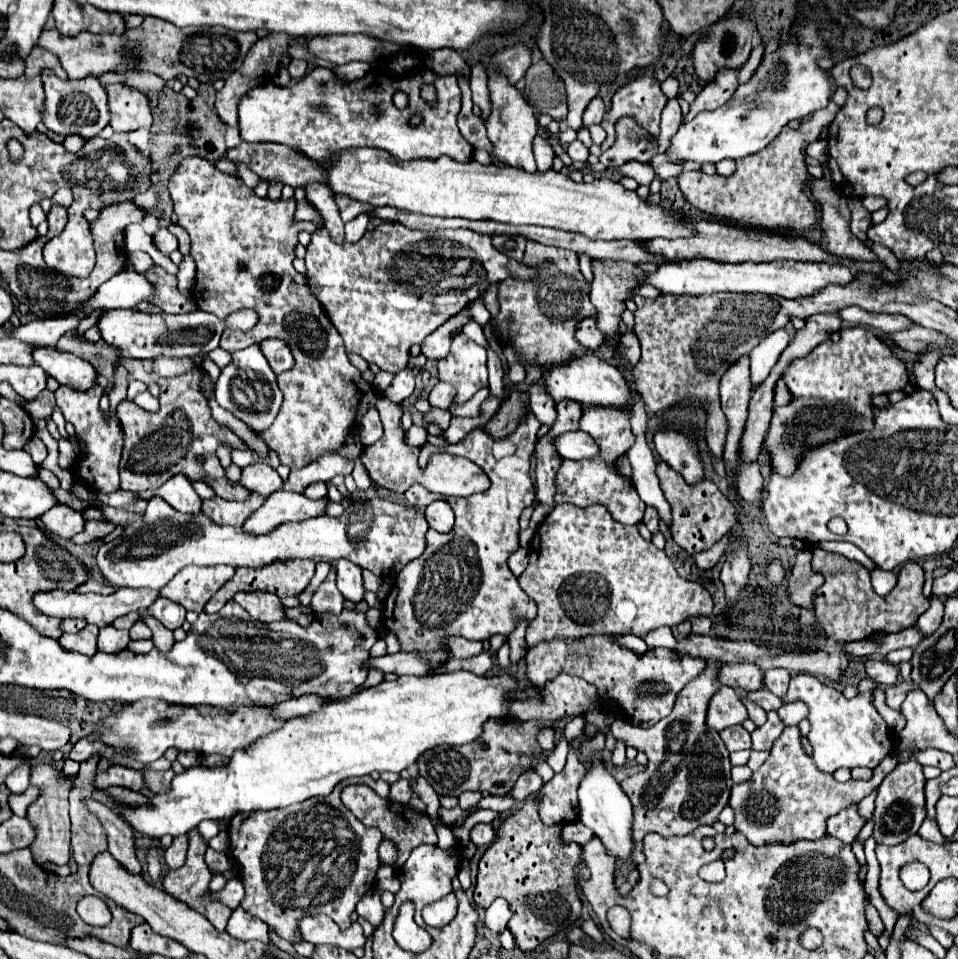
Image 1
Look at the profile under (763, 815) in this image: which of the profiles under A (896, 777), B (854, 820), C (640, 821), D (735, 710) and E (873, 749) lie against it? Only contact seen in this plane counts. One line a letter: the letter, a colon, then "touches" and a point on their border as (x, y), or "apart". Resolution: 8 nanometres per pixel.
A: touches (885, 776)
B: touches (836, 814)
C: touches (729, 794)
D: apart
E: touches (817, 768)

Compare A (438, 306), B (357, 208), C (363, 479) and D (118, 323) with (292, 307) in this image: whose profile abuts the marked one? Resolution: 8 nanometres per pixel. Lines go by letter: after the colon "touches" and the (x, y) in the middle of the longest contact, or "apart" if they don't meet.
A: touches (325, 314)
B: apart
C: touches (366, 471)
D: touches (210, 313)

